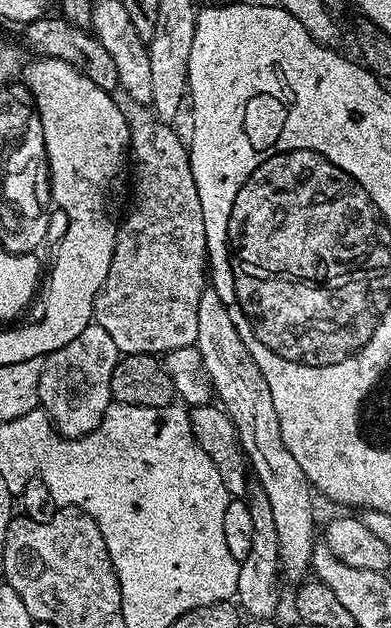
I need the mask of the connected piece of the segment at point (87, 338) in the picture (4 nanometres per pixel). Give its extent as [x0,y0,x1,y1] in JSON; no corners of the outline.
[37,321,118,439]

